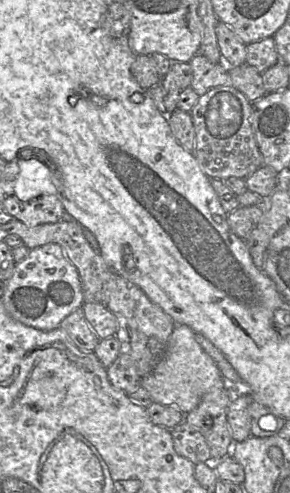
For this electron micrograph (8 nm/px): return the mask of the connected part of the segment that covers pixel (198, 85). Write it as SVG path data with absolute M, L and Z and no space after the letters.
M196 54L189 64L193 71L190 86L199 96L214 87L229 84L229 67L223 61L212 63L204 55Z

